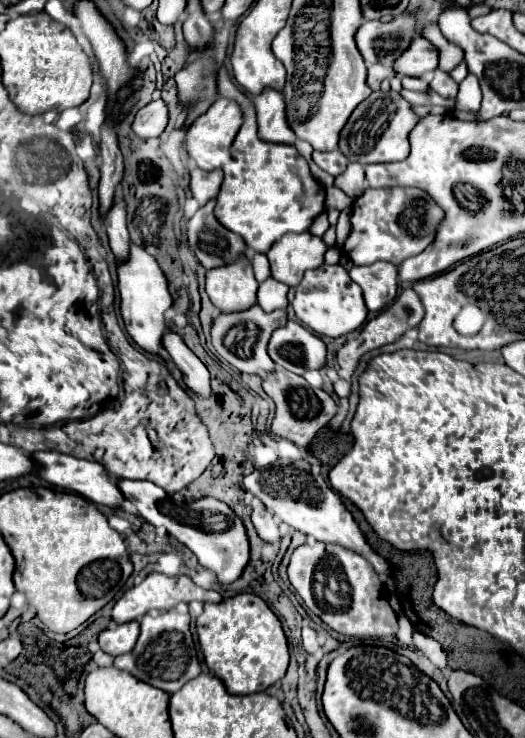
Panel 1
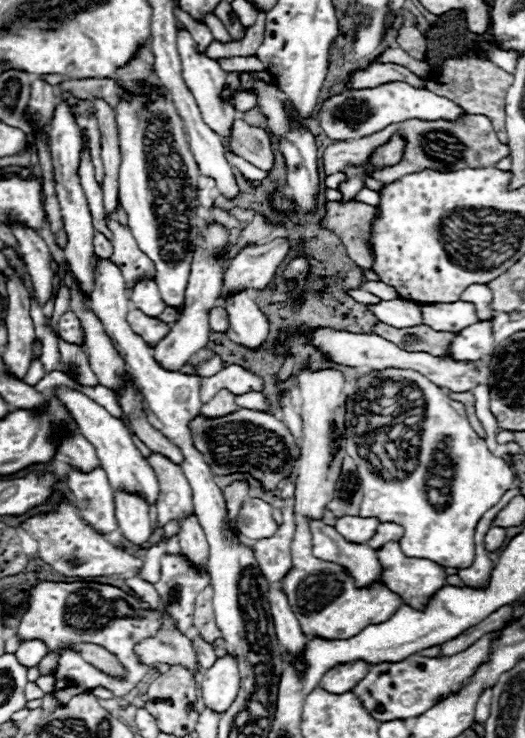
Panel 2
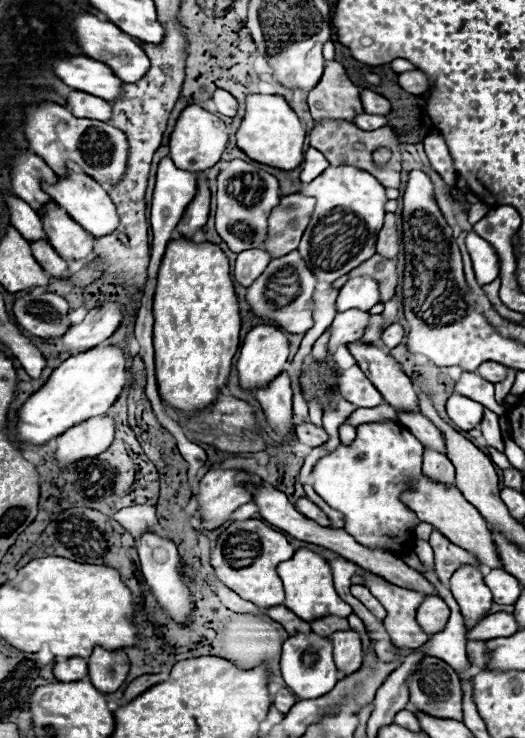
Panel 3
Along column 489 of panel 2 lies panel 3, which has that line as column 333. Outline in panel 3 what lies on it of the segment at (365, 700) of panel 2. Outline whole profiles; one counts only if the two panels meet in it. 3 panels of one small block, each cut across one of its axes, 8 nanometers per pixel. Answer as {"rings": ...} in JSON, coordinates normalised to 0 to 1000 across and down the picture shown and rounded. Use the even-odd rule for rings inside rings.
{"rings":[[[674,854],[636,856],[629,862],[636,878],[636,897],[651,916],[678,911],[690,902],[690,870]]]}

